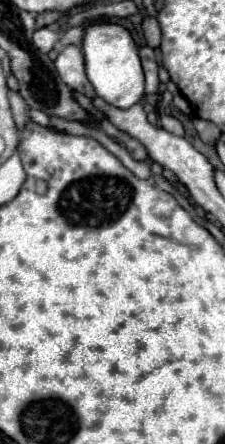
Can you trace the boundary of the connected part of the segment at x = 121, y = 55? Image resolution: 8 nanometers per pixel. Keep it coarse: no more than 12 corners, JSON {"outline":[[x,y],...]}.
{"outline":[[89,25],[85,71],[119,109],[139,103],[145,79],[129,31]]}

